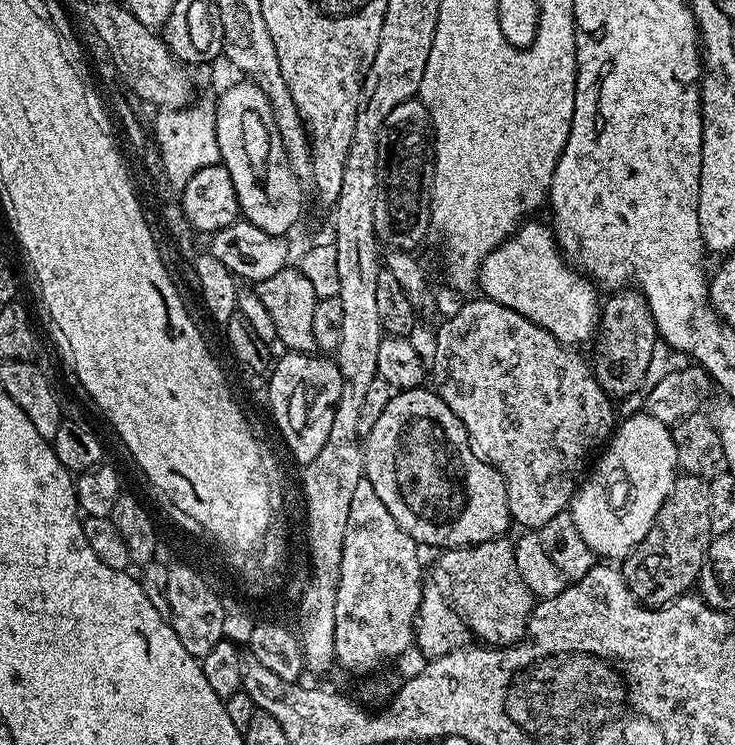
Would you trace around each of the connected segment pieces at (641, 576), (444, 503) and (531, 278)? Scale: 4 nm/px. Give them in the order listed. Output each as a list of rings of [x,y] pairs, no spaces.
[[[677,475],[658,518],[650,526],[650,534],[622,561],[629,590],[645,606],[671,604],[695,585],[712,538],[709,481],[702,476]]]
[[[431,387],[405,388],[393,394],[390,402],[386,402],[386,410],[382,410],[378,422],[374,422],[374,430],[370,430],[363,437],[362,447],[364,450],[364,475],[370,482],[370,486],[374,486],[374,494],[378,494],[378,498],[382,498],[382,506],[386,506],[386,510],[390,510],[390,514],[394,514],[394,522],[398,522],[398,526],[402,526],[402,530],[406,530],[406,534],[410,534],[410,538],[415,540],[417,545],[433,544],[436,550],[468,548],[472,544],[501,539],[507,533],[504,531],[507,530],[508,524],[513,523],[503,474],[478,455],[476,449],[472,447],[463,422],[456,417],[454,410],[450,410],[450,406],[446,406],[446,402],[442,402],[442,398]]]
[[[531,220],[521,223],[508,239],[501,242],[480,263],[479,291],[484,291],[481,293],[487,299],[498,302],[502,306],[510,306],[510,310],[522,314],[539,328],[545,328],[554,338],[558,338],[558,342],[569,346],[580,346],[576,344],[584,344],[588,339],[591,341],[598,332],[602,300],[601,297],[596,297],[597,285],[593,284],[583,272],[565,261],[557,245],[556,237],[547,223],[539,224],[538,221]]]

